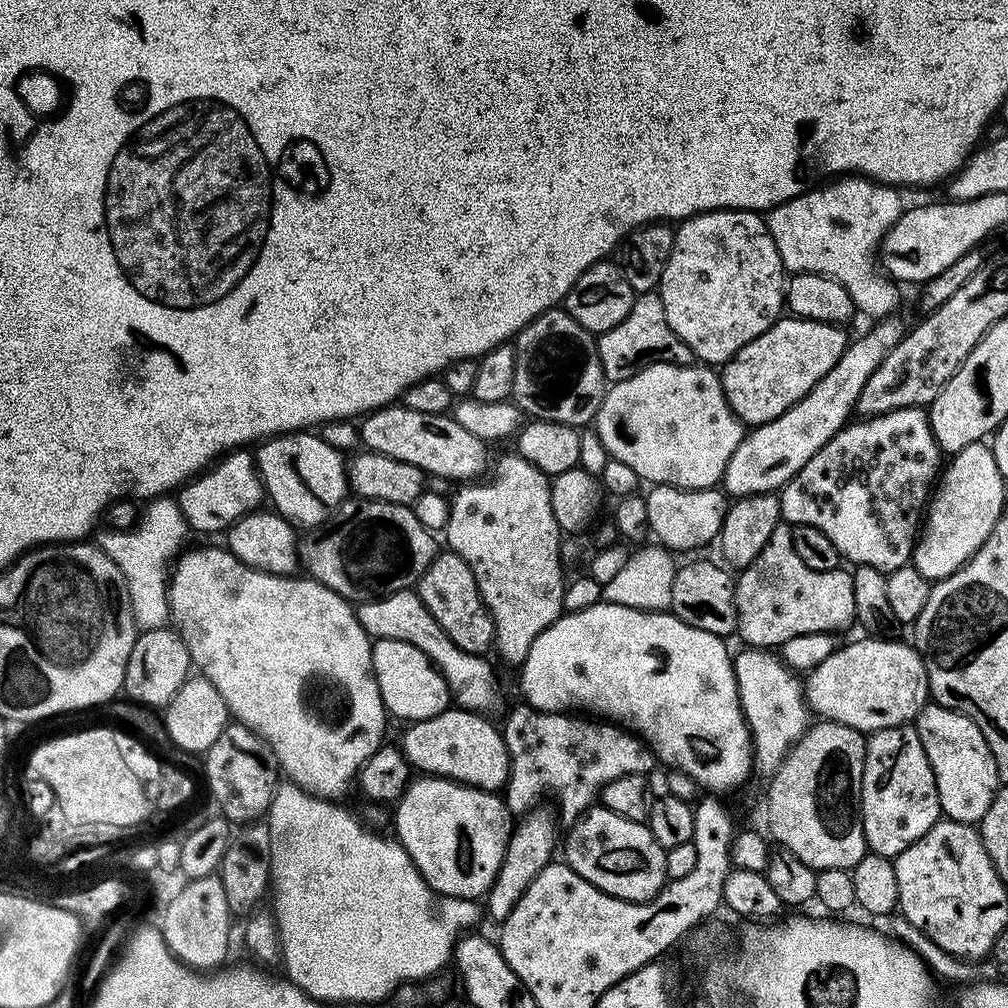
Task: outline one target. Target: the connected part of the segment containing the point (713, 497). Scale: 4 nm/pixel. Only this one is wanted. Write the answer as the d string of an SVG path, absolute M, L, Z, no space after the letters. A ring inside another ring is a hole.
M672 484L649 487L644 496L648 531L664 548L673 553L692 552L715 541L722 530L724 515L728 513L729 501L719 487L685 490Z

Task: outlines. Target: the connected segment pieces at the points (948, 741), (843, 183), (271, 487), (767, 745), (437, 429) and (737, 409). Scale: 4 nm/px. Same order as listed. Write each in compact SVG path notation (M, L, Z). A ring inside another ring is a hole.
M935 702L925 704L924 709L916 715L914 727L918 738L922 738L922 750L926 750L926 758L930 758L930 770L934 770L941 813L949 820L979 825L986 810L990 810L990 802L994 802L996 790L1002 783L994 762L994 754L990 754L990 746L982 730L966 714L955 712L953 708Z
M855 174L821 183L810 192L803 192L785 204L779 204L767 213L766 223L774 238L774 246L778 246L778 254L782 258L785 269L789 273L809 272L819 276L828 276L837 280L850 294L856 304L857 313L865 312L872 318L888 318L899 302L896 293L897 281L889 278L878 267L877 256L884 236L898 222L900 213L905 211L906 204L900 201L901 193L895 187L878 184L873 180L861 178Z
M315 431L272 436L255 449L254 459L270 504L272 500L271 507L301 529L311 530L323 524L349 495L345 457L334 446L326 446Z
M751 646L735 653L734 667L740 705L748 733L752 736L754 768L757 773L771 774L779 768L792 745L808 733L810 709L804 696L801 677L793 672L775 651Z
M394 403L368 413L359 421L358 427L360 443L367 451L386 454L386 458L394 458L398 462L410 462L410 466L418 466L429 477L441 476L444 480L476 482L490 468L488 452L484 449L487 448L485 441L470 434L470 430L458 426L456 419L448 414L418 414L418 410Z
M781 318L762 334L758 334L758 338L746 342L746 346L742 346L742 350L738 350L718 372L726 402L741 425L755 426L778 418L786 410L790 410L790 406L798 403L822 377L830 374L830 370L836 365L838 358L842 358L850 343L850 336L844 331L843 327L821 320Z

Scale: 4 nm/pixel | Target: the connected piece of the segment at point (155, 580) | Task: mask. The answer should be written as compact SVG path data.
M153 498L147 501L145 508L148 509L144 512L144 521L137 528L129 532L104 532L98 539L98 547L111 558L114 566L118 566L118 570L122 570L136 626L140 630L163 628L169 623L170 565L181 555L184 539L190 536L189 526L175 499Z

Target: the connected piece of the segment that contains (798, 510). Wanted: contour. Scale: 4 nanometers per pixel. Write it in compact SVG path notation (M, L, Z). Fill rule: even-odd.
M903 408L902 410L887 412L881 416L857 419L855 422L845 424L841 432L834 434L834 438L830 438L826 442L826 446L822 446L822 450L818 450L818 454L814 454L814 458L810 458L810 462L806 462L806 466L802 466L802 470L798 470L798 474L794 474L794 478L789 480L783 488L779 489L781 517L793 526L805 524L806 526L814 526L818 530L822 530L822 534L826 534L826 538L830 538L830 542L834 542L834 546L839 550L841 557L847 563L849 560L849 565L874 566L874 570L885 574L893 572L913 559L917 539L922 531L922 521L926 516L925 508L933 495L934 485L942 472L940 459L942 459L942 453L936 444L934 434L930 430L928 414L924 408Z

